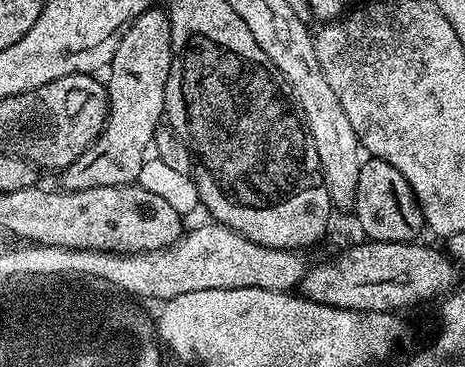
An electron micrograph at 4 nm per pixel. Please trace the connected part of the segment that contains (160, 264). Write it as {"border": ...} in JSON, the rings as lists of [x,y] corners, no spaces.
{"border":[[[207,221],[181,235],[180,240],[160,251],[139,255],[121,255],[107,251],[75,251],[69,247],[43,247],[33,243],[29,268],[40,277],[87,277],[105,279],[112,287],[125,291],[125,296],[141,295],[144,299],[167,301],[182,293],[198,289],[274,289],[292,291],[304,278],[306,262],[300,251],[274,249],[258,245],[221,223]]]}

